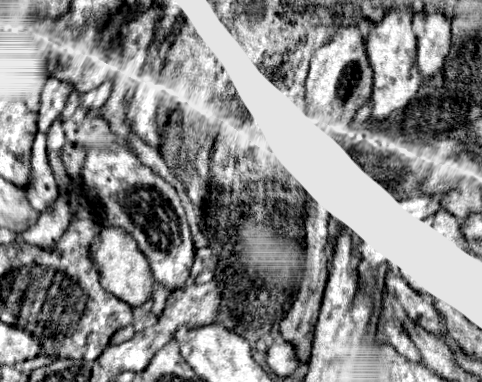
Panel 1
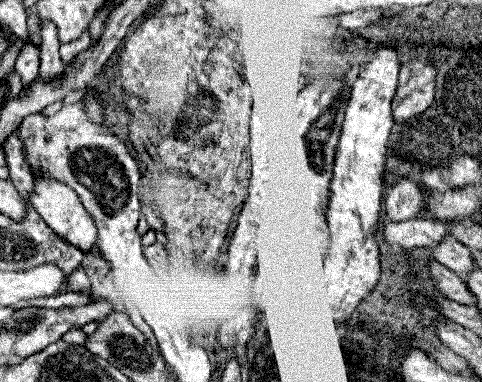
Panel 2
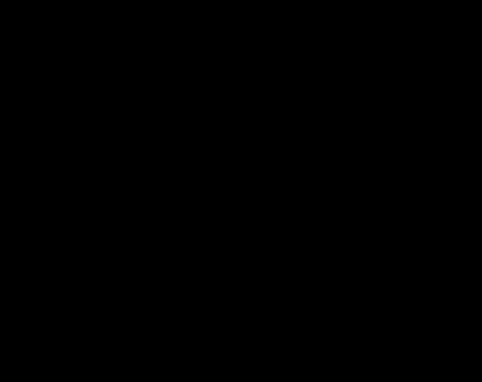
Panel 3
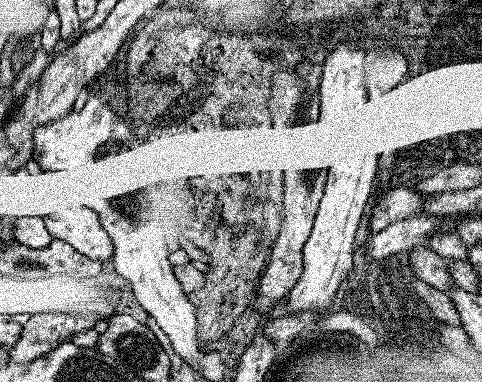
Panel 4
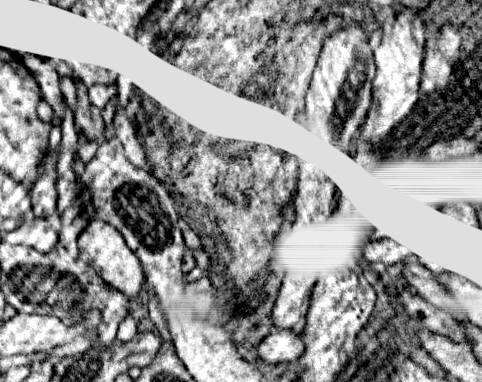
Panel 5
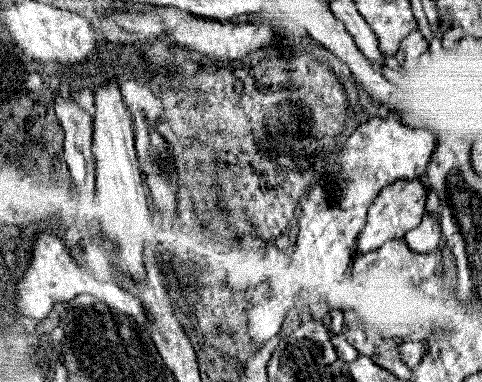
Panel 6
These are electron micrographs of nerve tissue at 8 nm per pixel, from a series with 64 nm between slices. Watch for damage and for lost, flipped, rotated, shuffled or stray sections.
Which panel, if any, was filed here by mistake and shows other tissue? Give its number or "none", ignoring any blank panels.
none

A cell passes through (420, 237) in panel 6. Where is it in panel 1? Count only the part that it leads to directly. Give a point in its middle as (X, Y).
(47, 233)

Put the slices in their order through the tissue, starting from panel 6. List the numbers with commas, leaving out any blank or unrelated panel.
6, 4, 2, 5, 1

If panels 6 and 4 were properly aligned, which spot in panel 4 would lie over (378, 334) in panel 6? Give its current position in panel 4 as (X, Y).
(54, 319)

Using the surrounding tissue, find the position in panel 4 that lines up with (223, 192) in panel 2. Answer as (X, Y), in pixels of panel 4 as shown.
(251, 218)

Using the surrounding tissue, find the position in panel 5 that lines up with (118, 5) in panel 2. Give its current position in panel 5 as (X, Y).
(164, 17)

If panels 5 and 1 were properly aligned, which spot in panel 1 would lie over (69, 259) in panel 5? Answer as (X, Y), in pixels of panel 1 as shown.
(74, 261)

